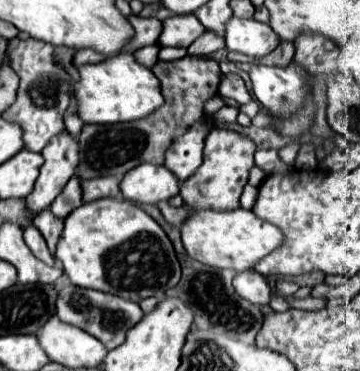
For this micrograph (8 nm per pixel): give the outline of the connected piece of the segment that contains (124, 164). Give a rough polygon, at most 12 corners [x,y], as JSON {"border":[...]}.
{"border":[[156,62],[166,104],[126,124],[84,124],[78,176],[162,164],[172,136],[218,94],[218,62]]}

